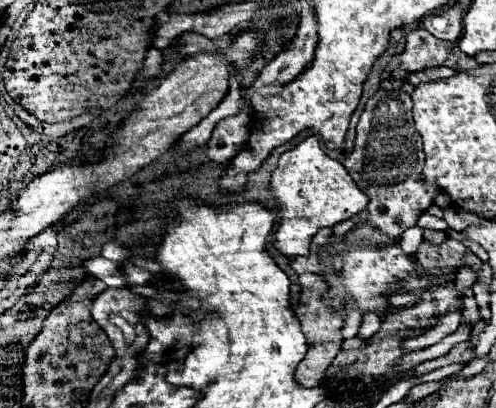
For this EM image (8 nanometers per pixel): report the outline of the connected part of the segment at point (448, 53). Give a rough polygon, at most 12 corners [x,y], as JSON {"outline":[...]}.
{"outline":[[423,28],[407,34],[401,66],[417,72],[433,66],[473,70],[475,58],[457,42]]}

